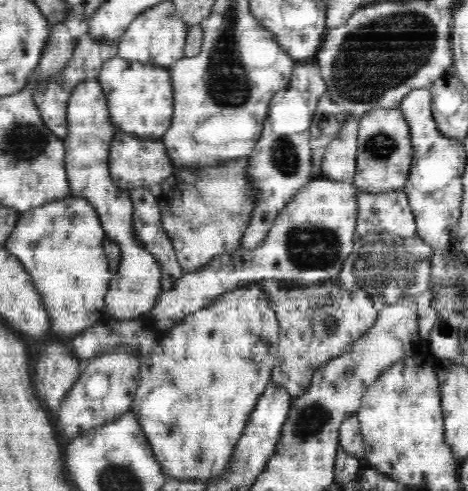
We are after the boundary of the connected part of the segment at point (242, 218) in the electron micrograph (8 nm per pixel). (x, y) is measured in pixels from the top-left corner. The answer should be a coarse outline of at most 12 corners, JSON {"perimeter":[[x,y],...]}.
{"perimeter":[[248,158],[174,170],[161,223],[185,273],[242,247]]}

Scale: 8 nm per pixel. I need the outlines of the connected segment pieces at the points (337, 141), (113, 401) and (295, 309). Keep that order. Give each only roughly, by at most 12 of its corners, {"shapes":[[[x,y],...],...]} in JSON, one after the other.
{"shapes":[[[346,116],[323,154],[321,172],[352,183],[359,119]],[[141,359],[87,360],[60,402],[68,438],[131,410]],[[336,279],[256,284],[279,325],[271,380],[293,398],[379,315]]]}

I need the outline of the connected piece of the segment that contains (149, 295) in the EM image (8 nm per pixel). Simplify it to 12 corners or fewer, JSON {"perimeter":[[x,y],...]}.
{"perimeter":[[98,80],[67,104],[71,196],[120,247],[104,309],[145,319],[163,275],[135,236],[133,202],[109,173],[116,128]]}

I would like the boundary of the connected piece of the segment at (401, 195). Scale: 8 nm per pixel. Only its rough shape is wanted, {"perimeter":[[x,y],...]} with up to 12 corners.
{"perimeter":[[402,188],[356,192],[356,237],[416,235]]}

